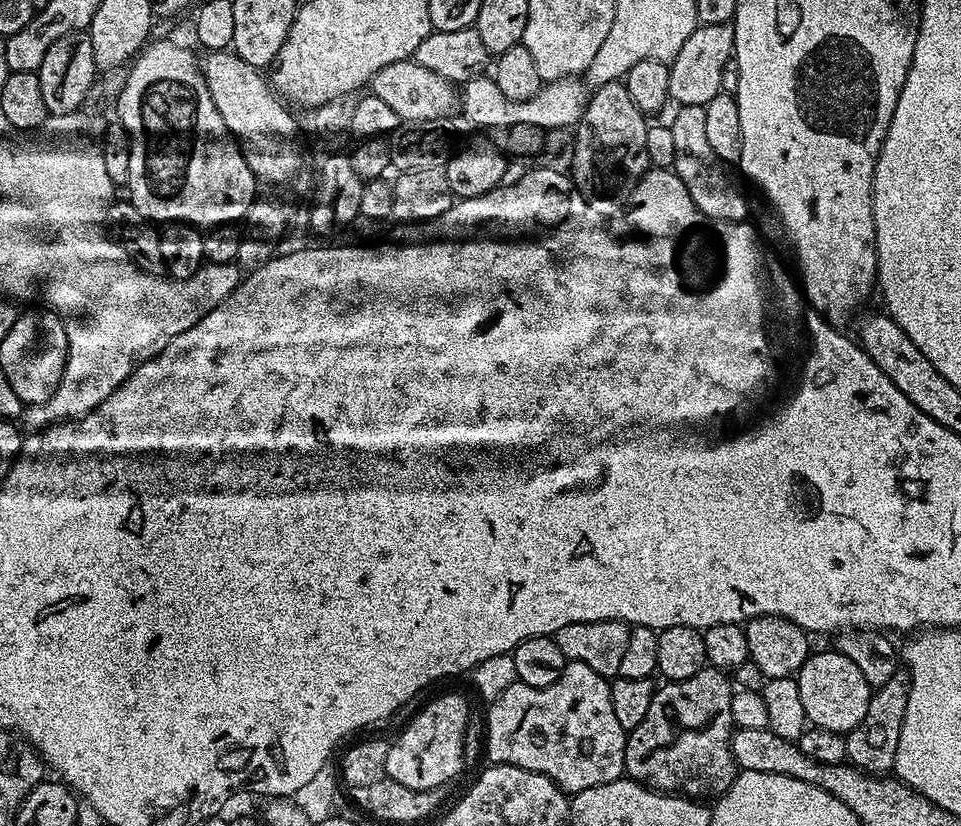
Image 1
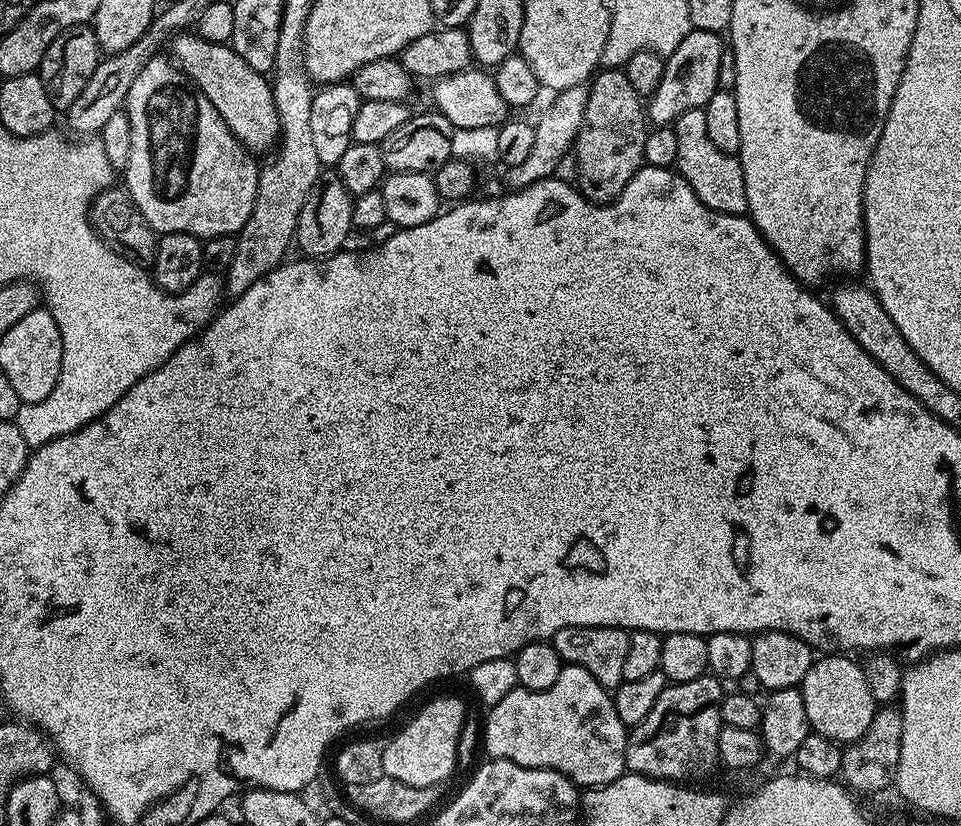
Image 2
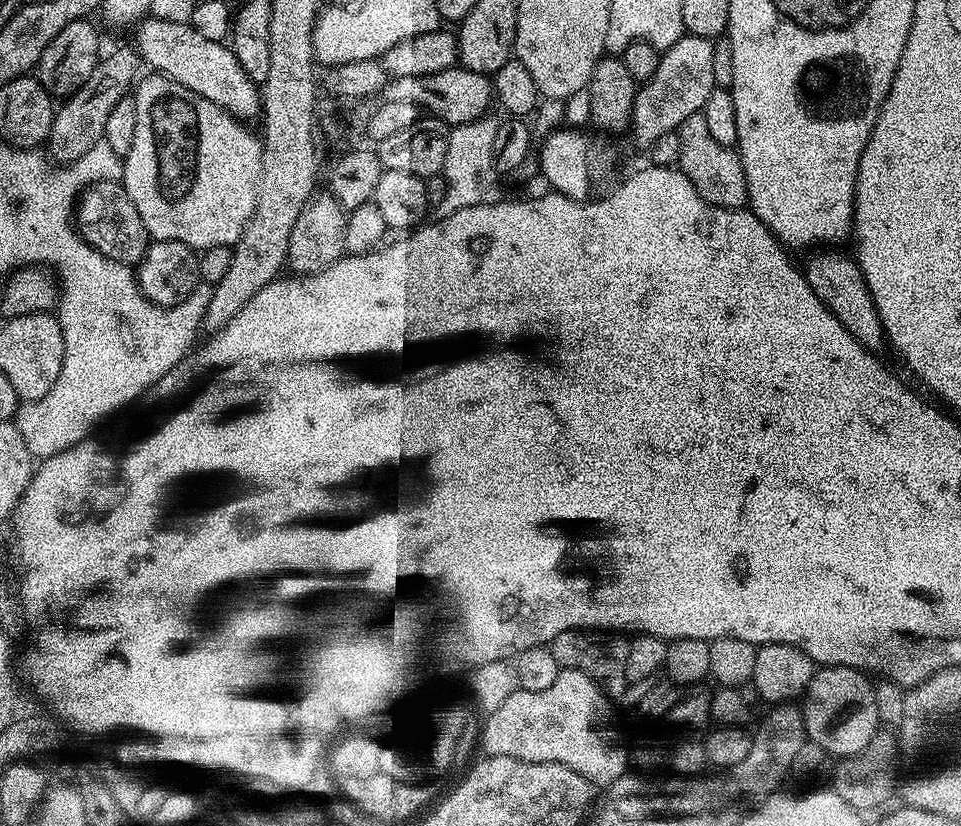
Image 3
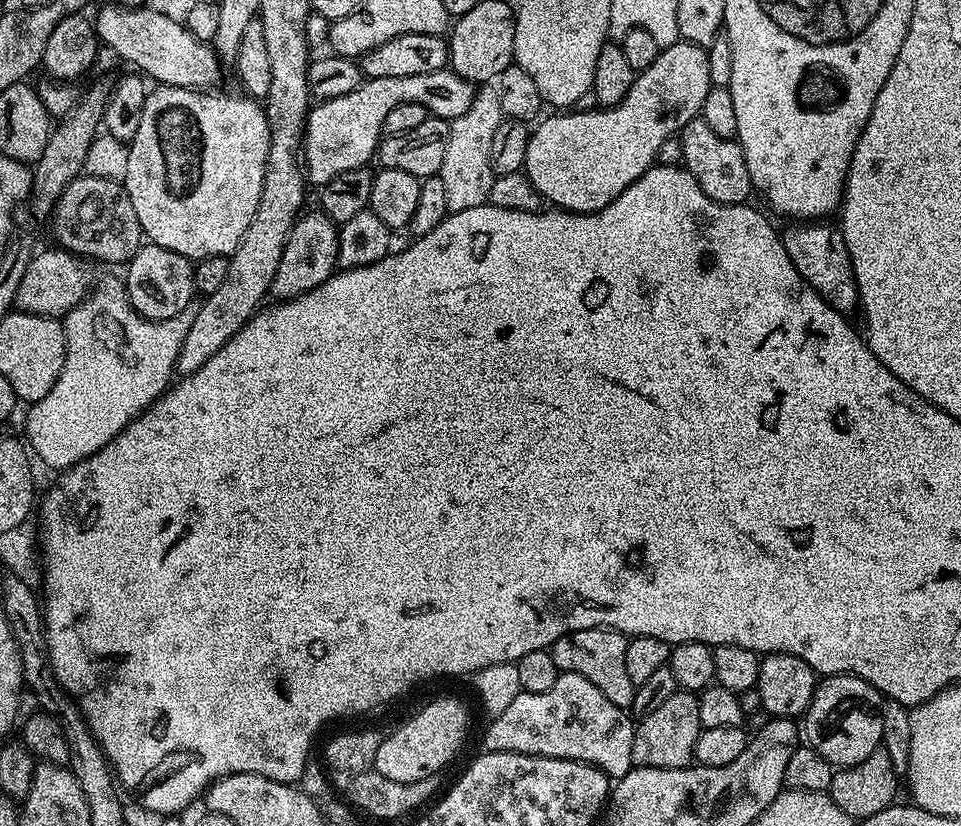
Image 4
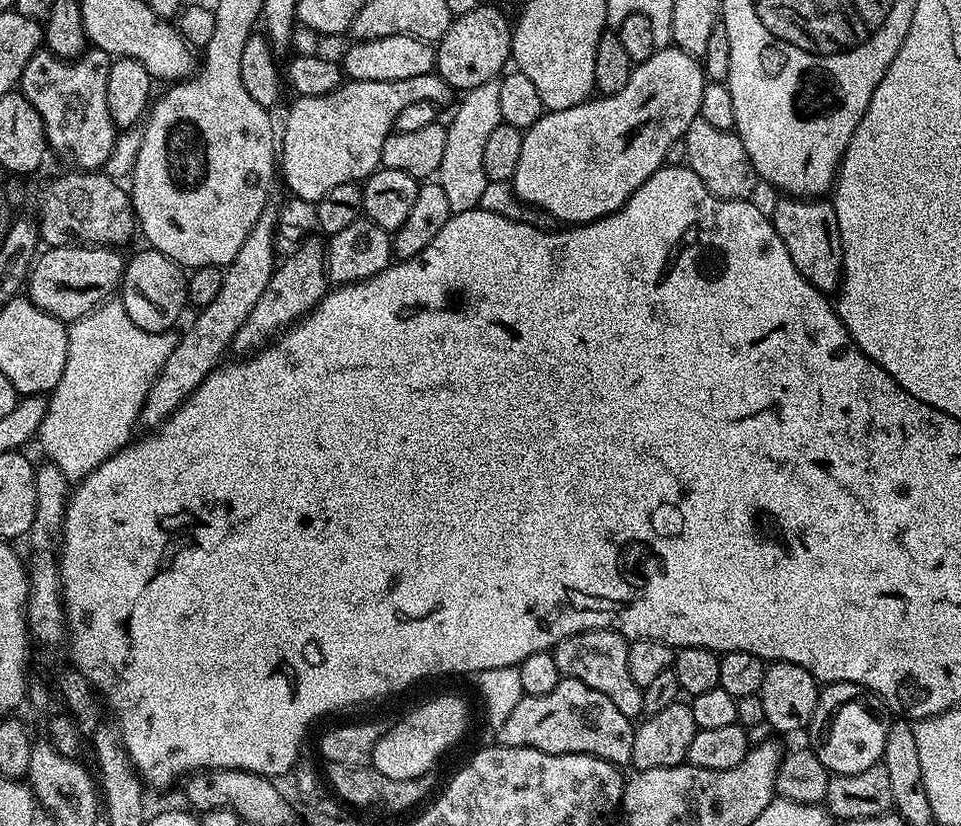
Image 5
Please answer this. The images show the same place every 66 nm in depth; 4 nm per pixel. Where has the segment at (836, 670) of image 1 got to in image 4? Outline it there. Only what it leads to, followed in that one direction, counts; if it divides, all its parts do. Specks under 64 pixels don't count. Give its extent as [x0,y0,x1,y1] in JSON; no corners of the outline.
[802,676,882,769]

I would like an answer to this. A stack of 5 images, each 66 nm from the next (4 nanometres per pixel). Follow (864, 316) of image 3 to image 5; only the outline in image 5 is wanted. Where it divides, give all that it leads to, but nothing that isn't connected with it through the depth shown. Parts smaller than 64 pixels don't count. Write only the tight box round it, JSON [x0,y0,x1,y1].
[770,194,844,293]

